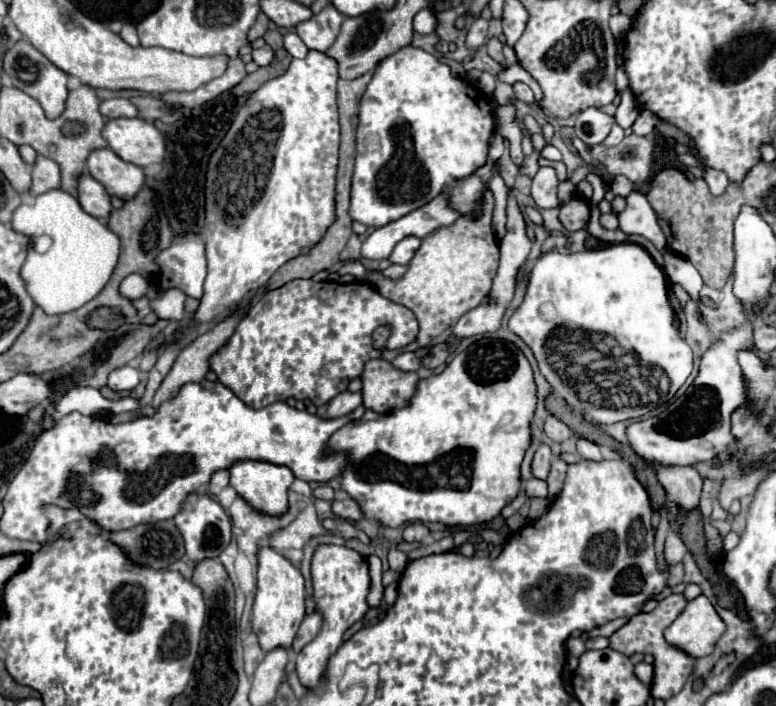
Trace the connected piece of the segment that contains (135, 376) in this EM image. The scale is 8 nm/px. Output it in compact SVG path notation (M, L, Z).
M121 366L111 372L107 386L115 392L123 392L123 390L133 390L139 382L141 382L141 372L135 366Z

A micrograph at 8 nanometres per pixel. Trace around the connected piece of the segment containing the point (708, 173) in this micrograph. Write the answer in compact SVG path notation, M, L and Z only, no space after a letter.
M705 170L705 182L709 184L709 190L711 190L711 194L713 196L721 196L723 192L725 192L725 188L727 188L727 178L725 178L725 174L723 172L717 172L717 170Z

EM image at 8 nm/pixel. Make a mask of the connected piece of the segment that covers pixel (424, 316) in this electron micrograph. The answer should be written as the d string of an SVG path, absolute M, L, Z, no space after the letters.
M487 190L483 198L483 214L477 220L467 216L457 218L453 224L443 226L421 240L421 248L415 252L407 266L407 272L399 280L389 280L381 272L367 272L361 282L371 284L381 296L411 308L419 320L419 336L403 350L419 350L441 336L449 326L465 312L477 308L487 296L491 282L499 266L499 246L491 232L493 194Z

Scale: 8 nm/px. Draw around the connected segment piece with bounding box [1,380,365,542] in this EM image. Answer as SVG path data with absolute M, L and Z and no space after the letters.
M193 382L185 384L179 394L165 402L155 416L137 418L125 424L109 424L99 418L69 414L61 418L51 430L35 438L35 446L21 466L17 476L7 488L3 498L5 514L1 518L1 530L9 538L21 538L31 542L55 540L59 534L51 532L45 510L49 506L61 506L65 510L77 508L81 516L103 532L119 532L145 522L159 522L173 518L185 498L197 490L199 484L207 484L213 472L231 468L237 460L265 460L291 468L291 472L307 482L327 482L341 474L347 456L325 454L327 440L333 432L345 426L349 420L363 416L365 408L359 406L353 414L341 418L317 418L305 410L291 408L285 402L273 402L265 408L251 408L243 404L221 382Z

